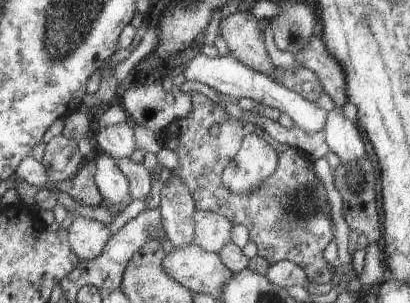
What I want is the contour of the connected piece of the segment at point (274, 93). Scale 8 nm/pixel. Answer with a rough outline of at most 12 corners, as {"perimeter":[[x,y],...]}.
{"perimeter":[[231,54],[188,60],[187,81],[288,114],[306,134],[326,109],[248,68]]}

